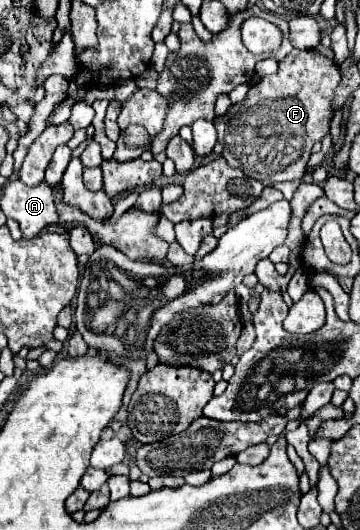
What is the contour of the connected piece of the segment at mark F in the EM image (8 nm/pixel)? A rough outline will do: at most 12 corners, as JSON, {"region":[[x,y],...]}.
{"region":[[293,50],[213,120],[227,164],[303,178],[341,72]]}

